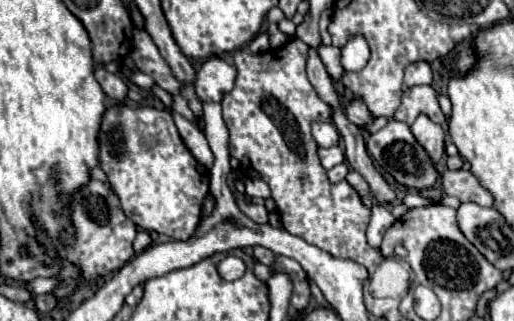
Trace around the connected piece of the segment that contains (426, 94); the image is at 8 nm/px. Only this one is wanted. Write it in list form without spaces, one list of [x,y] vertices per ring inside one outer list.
[[[411,86],[403,94],[403,102],[397,108],[397,120],[411,124],[419,114],[427,114],[433,122],[445,124],[447,118],[439,108],[437,92],[431,86]]]

